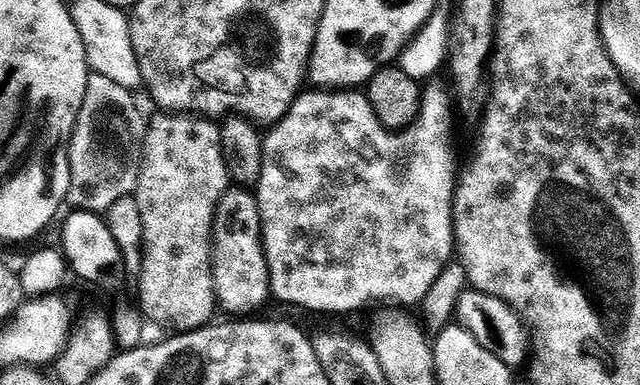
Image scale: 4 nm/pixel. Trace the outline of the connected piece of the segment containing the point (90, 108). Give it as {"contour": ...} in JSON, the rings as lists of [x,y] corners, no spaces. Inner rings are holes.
{"contour":[[[95,73],[88,75],[85,98],[82,100],[81,110],[74,124],[74,132],[68,142],[69,180],[66,183],[65,199],[68,207],[103,214],[115,201],[134,195],[137,180],[140,178],[140,162],[143,159],[147,120],[135,106],[133,98],[134,95],[129,90],[111,81],[110,78]]]}

